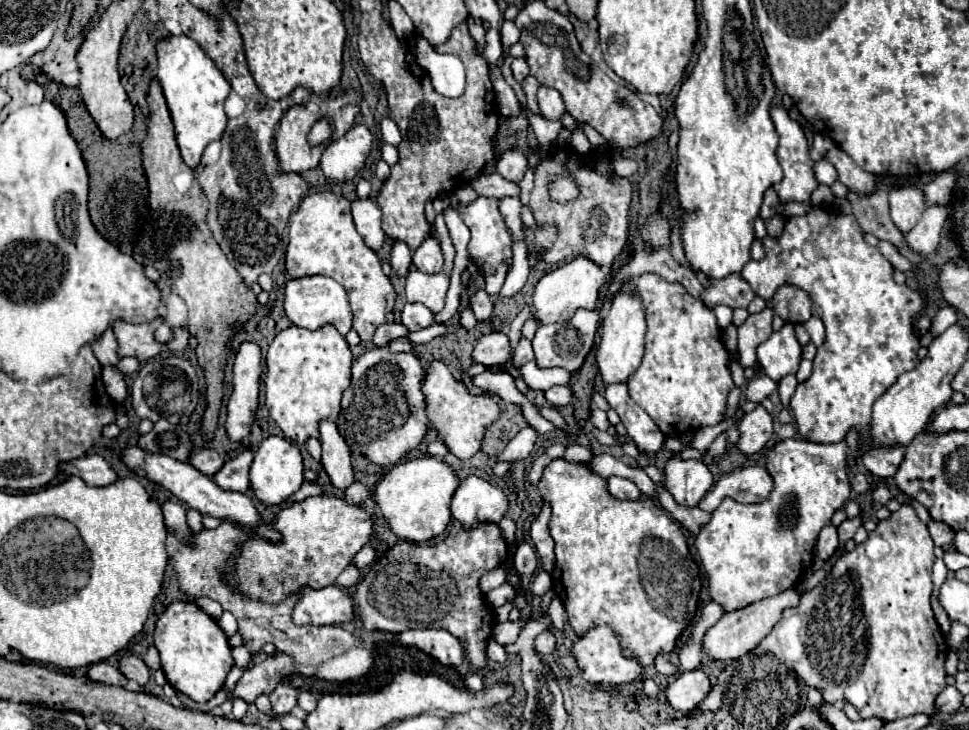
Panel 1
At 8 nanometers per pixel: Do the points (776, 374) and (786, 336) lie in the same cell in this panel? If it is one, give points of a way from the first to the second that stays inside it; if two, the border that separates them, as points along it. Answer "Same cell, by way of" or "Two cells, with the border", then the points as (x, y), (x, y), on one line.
Same cell, by way of (794, 361)

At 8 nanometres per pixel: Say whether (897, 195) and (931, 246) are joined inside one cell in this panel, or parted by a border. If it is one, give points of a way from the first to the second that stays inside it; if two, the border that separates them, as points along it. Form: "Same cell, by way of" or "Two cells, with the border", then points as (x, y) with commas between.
Two cells, with the border (905, 235), (907, 235), (917, 225), (917, 222), (919, 222), (919, 220), (921, 219), (923, 210), (925, 210), (927, 205)

